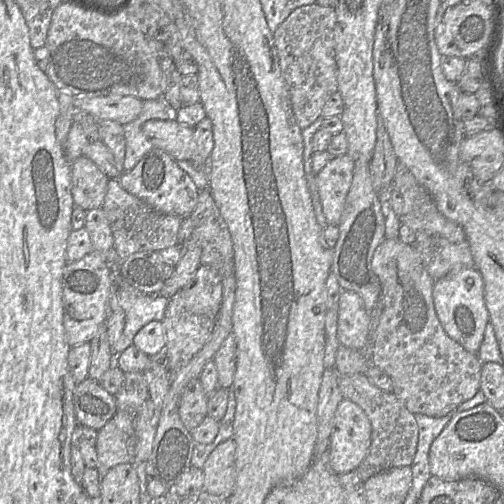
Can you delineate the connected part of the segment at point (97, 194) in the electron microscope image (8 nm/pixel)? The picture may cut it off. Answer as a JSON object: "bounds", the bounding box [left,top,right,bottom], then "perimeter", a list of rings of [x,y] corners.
{"bounds":[70,155,109,211],"perimeter":[[[84,155],[72,161],[70,166],[74,207],[84,211],[102,207],[109,178]]]}

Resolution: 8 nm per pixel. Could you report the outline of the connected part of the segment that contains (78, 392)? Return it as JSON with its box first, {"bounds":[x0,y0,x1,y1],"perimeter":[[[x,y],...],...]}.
{"bounds":[73,377,117,430],"perimeter":[[[88,377],[76,384],[73,405],[78,424],[100,430],[117,413],[115,396]]]}

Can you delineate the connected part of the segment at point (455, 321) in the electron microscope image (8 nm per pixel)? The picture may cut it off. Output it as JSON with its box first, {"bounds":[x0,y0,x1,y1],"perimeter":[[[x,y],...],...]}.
{"bounds":[433,268,490,354],"perimeter":[[[473,268],[456,269],[434,281],[433,303],[438,320],[446,334],[465,350],[477,354],[490,321],[484,300],[484,284],[479,271]]]}

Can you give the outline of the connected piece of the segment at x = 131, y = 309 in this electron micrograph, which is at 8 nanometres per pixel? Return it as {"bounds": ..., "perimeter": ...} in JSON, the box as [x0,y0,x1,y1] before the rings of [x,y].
{"bounds":[112,274,169,354],"perimeter":[[[120,274],[118,302],[125,314],[125,325],[121,337],[112,348],[112,354],[121,353],[132,345],[135,335],[149,322],[163,321],[169,298],[142,293],[122,280]]]}

